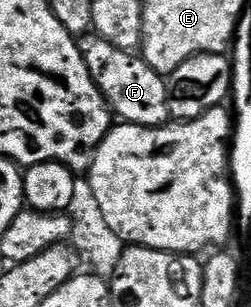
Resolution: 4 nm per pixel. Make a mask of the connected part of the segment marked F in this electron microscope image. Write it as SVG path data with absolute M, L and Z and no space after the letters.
M94 31L80 36L78 42L81 55L85 59L85 67L89 67L89 75L97 83L112 114L120 122L144 125L150 129L168 124L171 112L164 74L153 71L153 67L149 67L142 56L136 55L130 49L113 47L113 43L101 39Z

